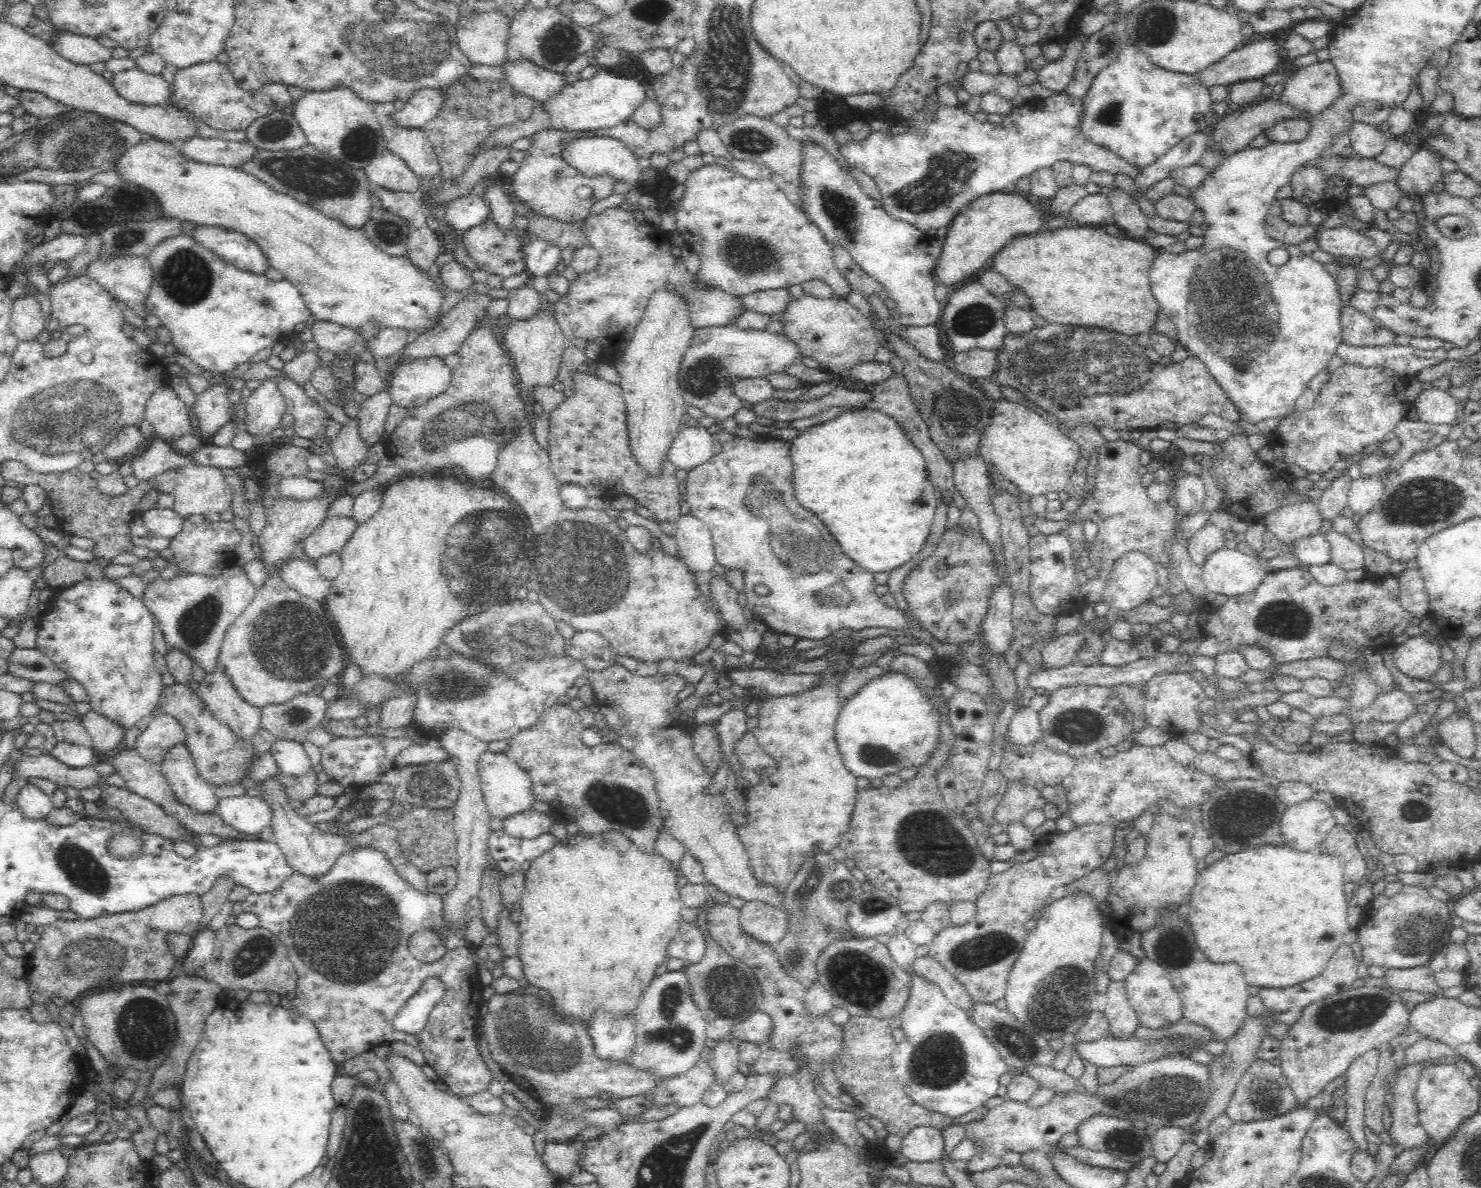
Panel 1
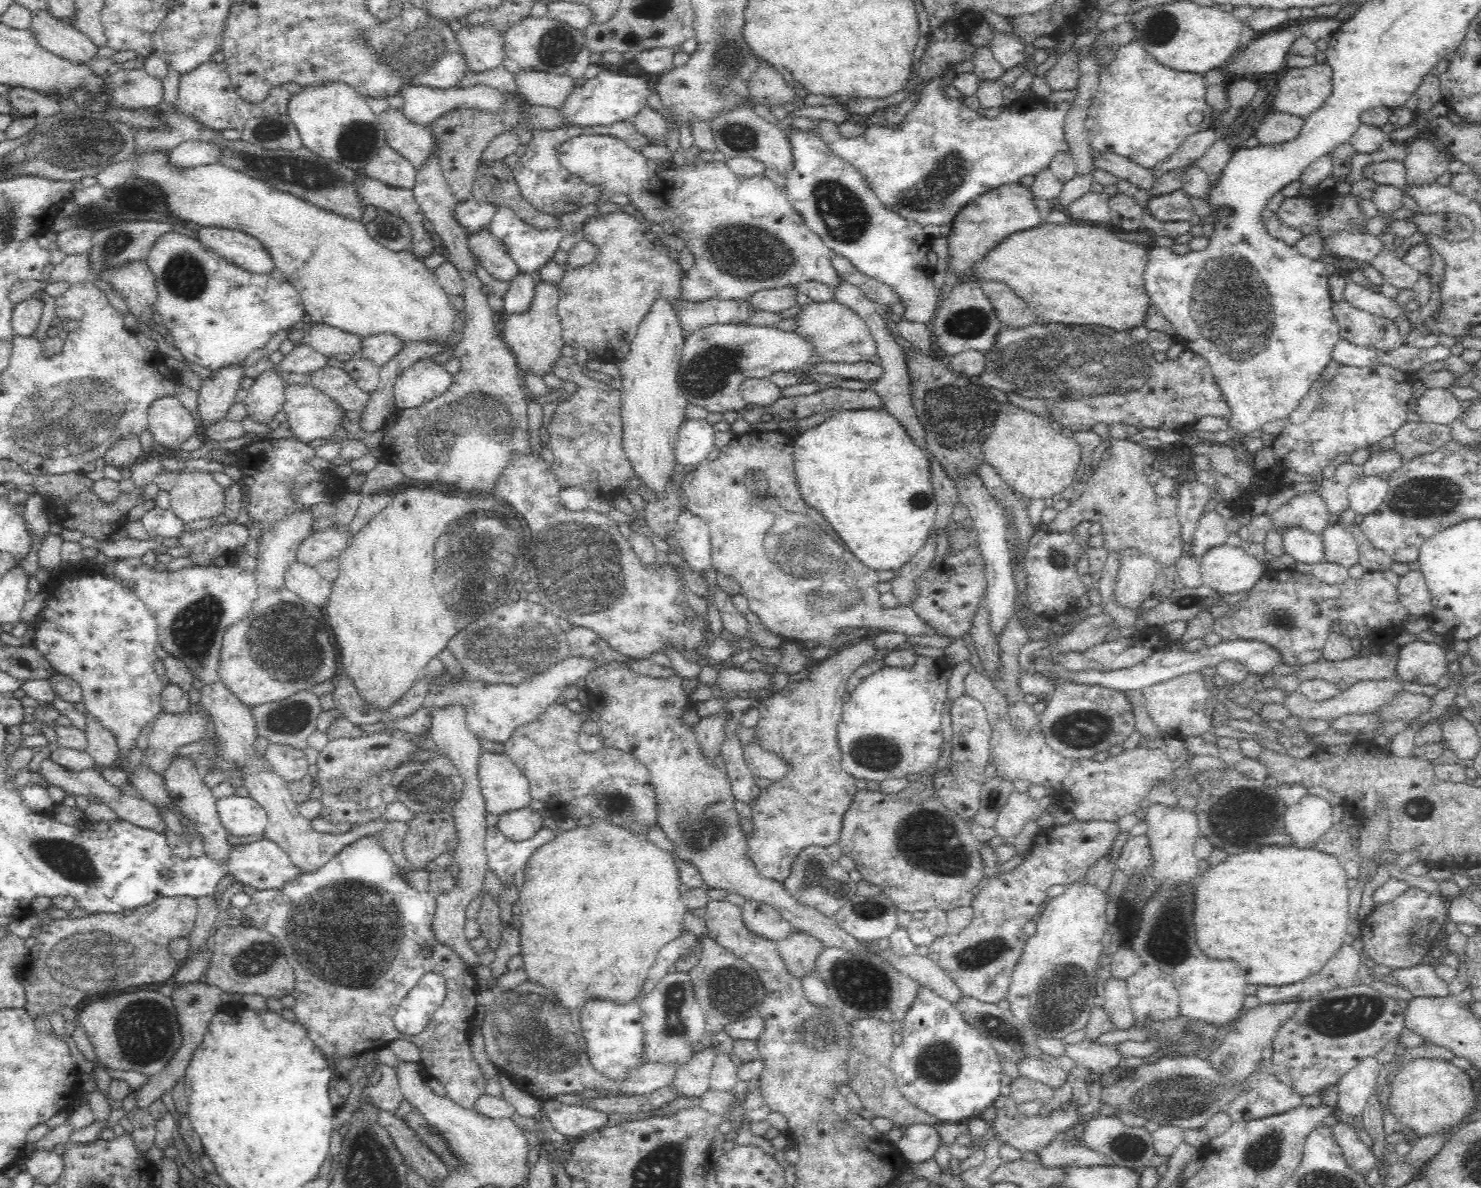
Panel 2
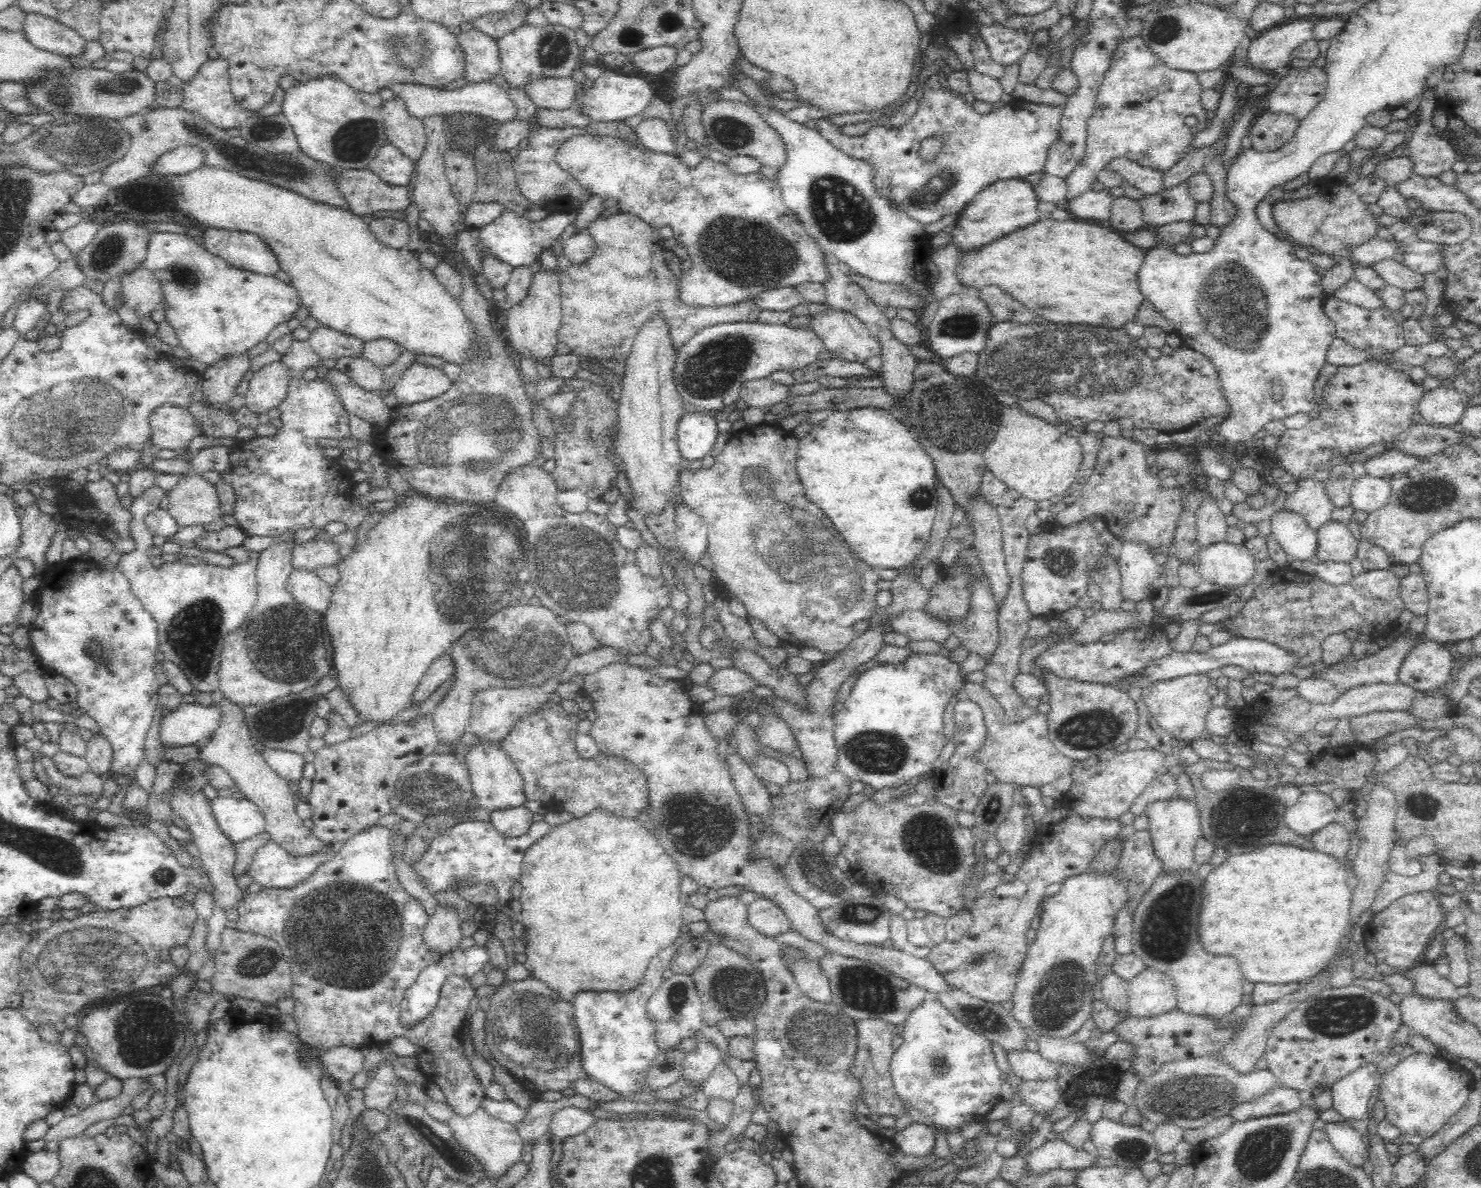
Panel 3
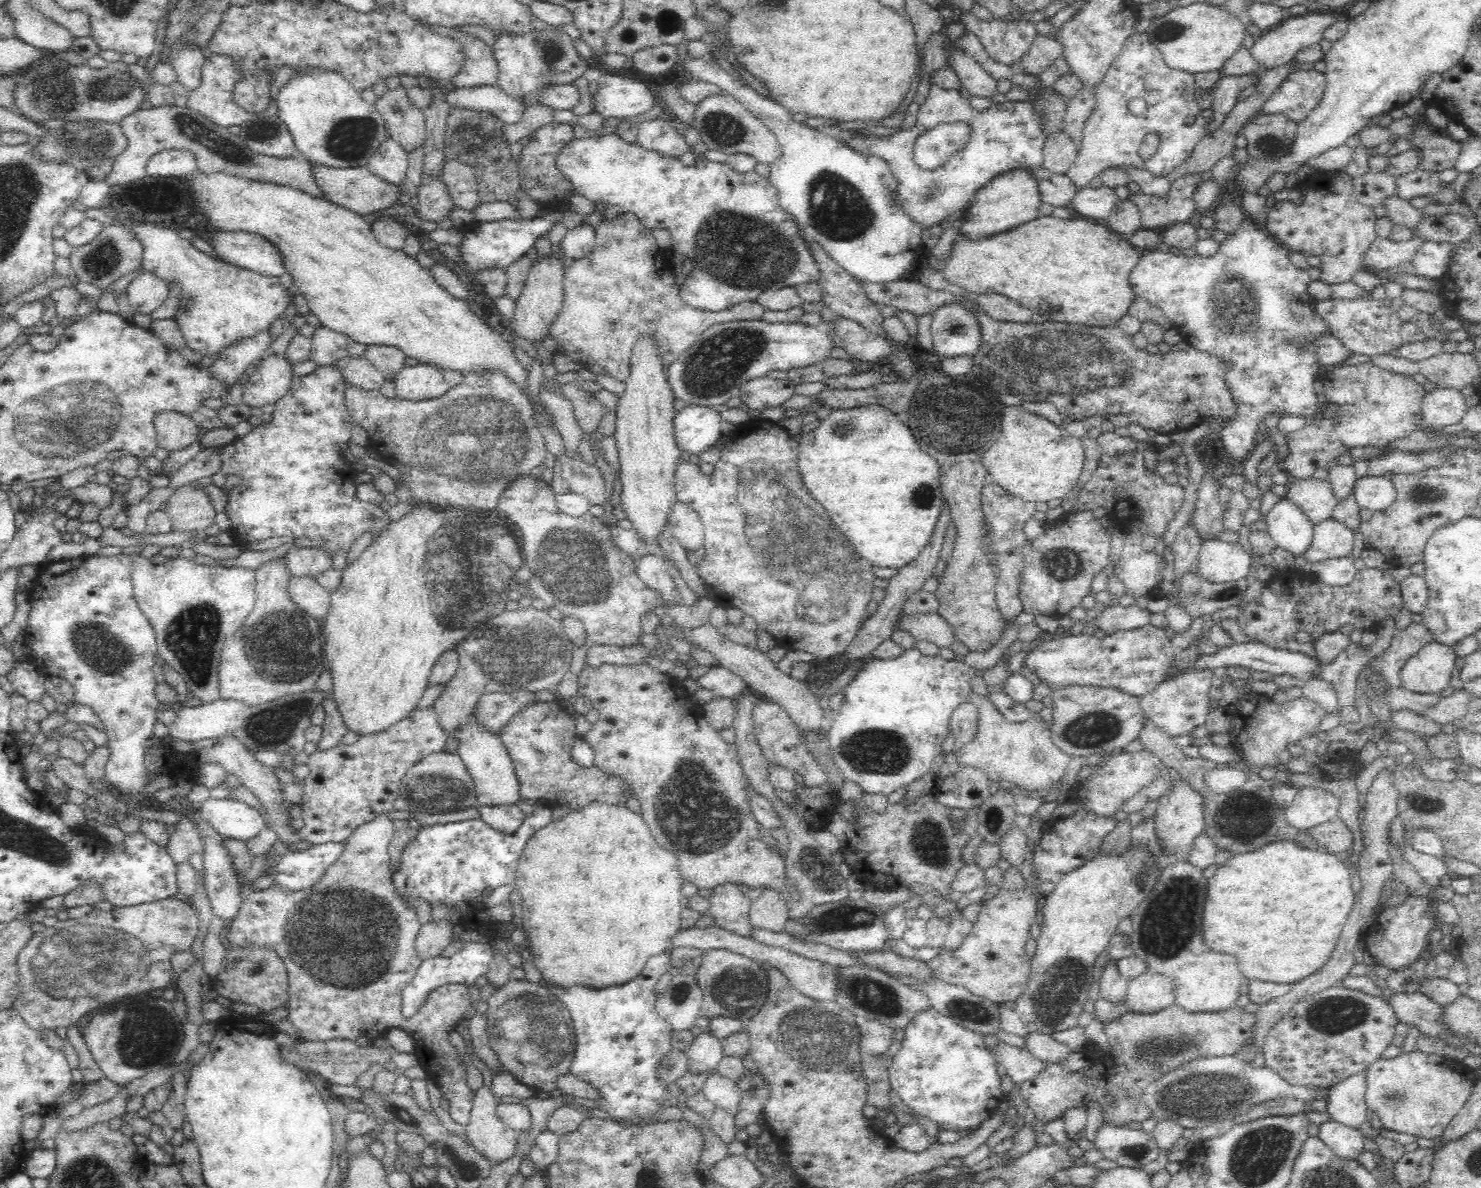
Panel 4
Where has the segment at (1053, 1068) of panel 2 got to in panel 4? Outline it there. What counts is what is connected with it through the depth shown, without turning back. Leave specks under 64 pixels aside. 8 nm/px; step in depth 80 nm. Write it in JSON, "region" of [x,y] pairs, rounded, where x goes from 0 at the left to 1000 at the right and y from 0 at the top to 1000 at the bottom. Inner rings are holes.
{"region":[[[675,877],[674,880],[670,882],[670,887],[677,902],[682,906],[684,912],[689,913],[697,909],[706,901],[706,895],[692,882],[689,883]]]}

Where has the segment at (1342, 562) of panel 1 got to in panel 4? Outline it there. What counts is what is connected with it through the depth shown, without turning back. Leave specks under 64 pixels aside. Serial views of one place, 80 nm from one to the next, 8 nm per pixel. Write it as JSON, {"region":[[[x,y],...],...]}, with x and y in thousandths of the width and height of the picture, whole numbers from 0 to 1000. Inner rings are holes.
{"region":[[[901,437],[887,443],[887,456],[880,470],[886,474],[896,471],[912,470],[915,448]]]}

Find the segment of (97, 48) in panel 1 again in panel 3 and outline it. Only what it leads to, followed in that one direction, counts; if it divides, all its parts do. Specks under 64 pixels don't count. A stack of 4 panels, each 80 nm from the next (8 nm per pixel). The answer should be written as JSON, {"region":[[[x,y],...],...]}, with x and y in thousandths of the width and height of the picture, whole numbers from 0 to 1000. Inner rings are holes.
{"region":[[[19,10],[16,27],[28,42],[42,48],[57,48],[59,35],[51,26],[36,15]]]}

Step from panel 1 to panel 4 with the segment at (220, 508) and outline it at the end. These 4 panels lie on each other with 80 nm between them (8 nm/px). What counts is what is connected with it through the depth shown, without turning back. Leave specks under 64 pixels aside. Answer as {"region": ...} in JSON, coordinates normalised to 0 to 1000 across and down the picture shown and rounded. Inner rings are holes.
{"region":[[[127,406],[119,411],[112,424],[111,431],[115,437],[117,448],[132,449],[144,441],[147,432],[143,419],[136,409]]]}

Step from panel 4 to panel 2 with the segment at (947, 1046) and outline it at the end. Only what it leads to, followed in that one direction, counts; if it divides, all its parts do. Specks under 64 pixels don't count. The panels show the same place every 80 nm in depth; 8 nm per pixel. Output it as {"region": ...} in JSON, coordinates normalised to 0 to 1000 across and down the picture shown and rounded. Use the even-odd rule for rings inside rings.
{"region":[[[621,830],[609,859],[609,878],[602,886],[606,916],[615,929],[637,945],[652,945],[675,923],[678,897],[669,878],[651,858],[646,846]]]}

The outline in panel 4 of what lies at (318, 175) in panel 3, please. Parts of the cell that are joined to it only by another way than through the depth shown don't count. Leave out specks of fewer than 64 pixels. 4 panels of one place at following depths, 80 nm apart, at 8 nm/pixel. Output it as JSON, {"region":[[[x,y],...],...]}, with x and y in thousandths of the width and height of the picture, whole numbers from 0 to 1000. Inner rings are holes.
{"region":[[[99,88],[96,93],[84,98],[80,104],[86,115],[87,123],[76,136],[76,142],[70,149],[74,157],[99,150],[100,136],[105,130],[110,127],[120,125],[132,130],[134,144],[140,144],[140,146],[151,144],[162,150],[194,157],[209,163],[212,167],[222,168],[221,162],[219,162],[216,154],[213,152],[213,138],[209,135],[207,133],[201,135],[199,131],[186,133],[175,130],[166,123],[162,114],[155,112],[153,107],[144,104],[141,99],[126,89],[107,89],[105,91]]]}

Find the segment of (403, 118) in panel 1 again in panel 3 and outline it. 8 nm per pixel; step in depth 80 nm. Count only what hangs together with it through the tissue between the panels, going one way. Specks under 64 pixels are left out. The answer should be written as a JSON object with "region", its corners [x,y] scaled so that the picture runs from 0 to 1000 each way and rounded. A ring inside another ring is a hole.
{"region":[[[332,68],[316,70],[312,74],[308,74],[308,76],[296,76],[284,71],[272,70],[266,71],[264,76],[266,80],[273,85],[275,95],[278,99],[285,102],[290,99],[290,98],[302,98],[312,95],[325,97],[326,98],[335,100],[338,104],[346,103],[350,99],[348,89],[344,82],[344,79],[336,71]]]}

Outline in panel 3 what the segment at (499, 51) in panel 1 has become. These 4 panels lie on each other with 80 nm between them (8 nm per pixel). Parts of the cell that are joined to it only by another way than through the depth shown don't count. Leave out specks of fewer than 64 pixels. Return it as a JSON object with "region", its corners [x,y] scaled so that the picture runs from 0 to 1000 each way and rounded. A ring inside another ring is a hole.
{"region":[[[319,24],[311,27],[309,35],[314,45],[314,66],[316,70],[332,68],[337,62],[336,33]]]}

